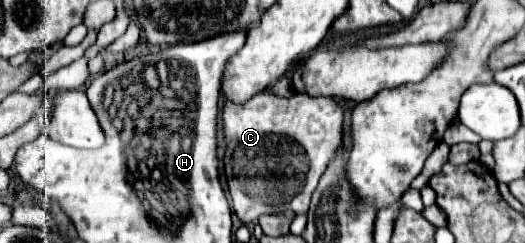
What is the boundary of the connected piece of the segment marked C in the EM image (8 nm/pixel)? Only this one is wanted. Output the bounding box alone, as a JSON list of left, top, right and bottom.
[224,88,342,224]

